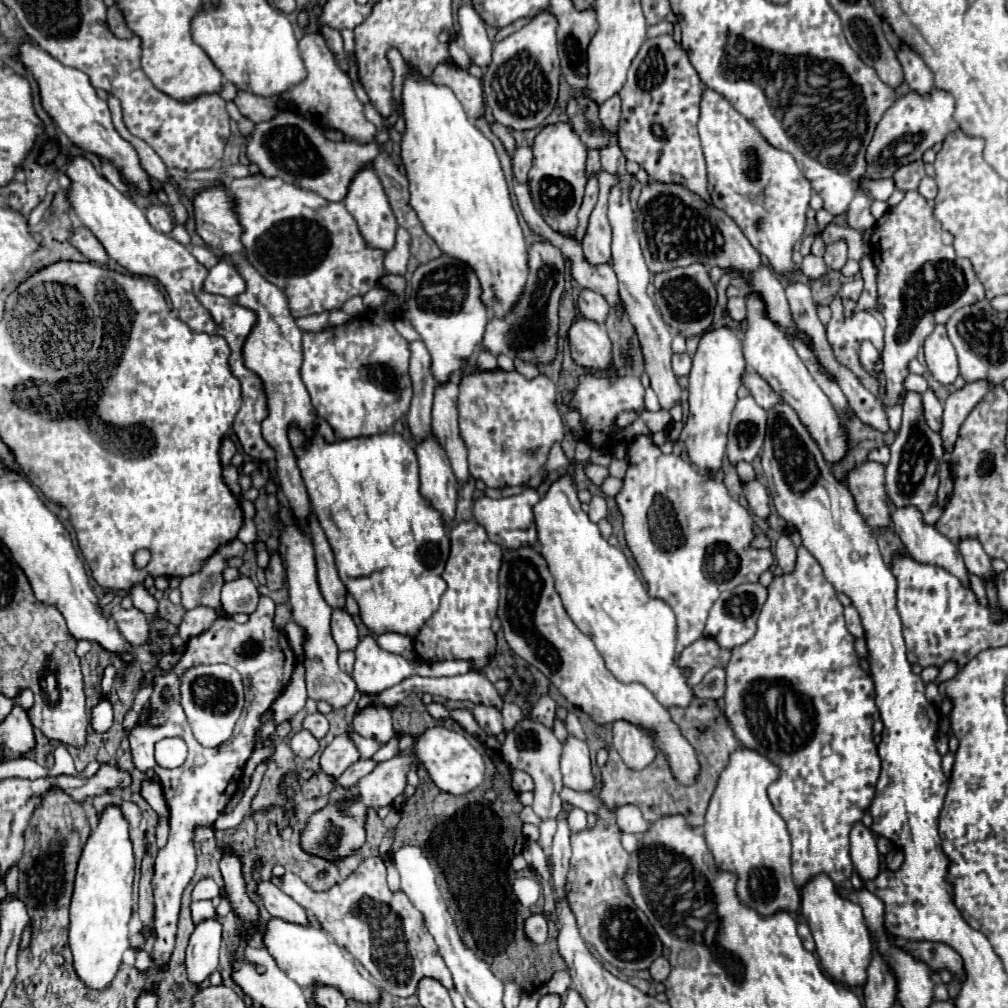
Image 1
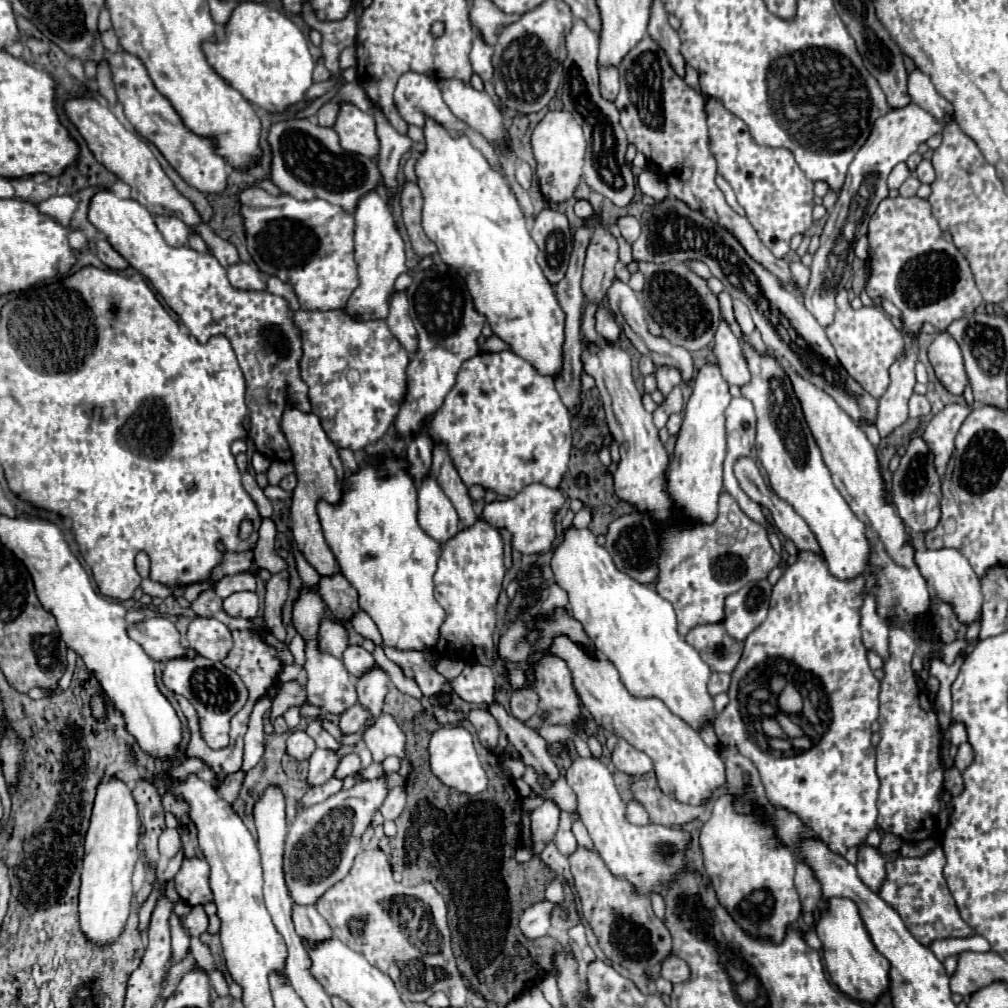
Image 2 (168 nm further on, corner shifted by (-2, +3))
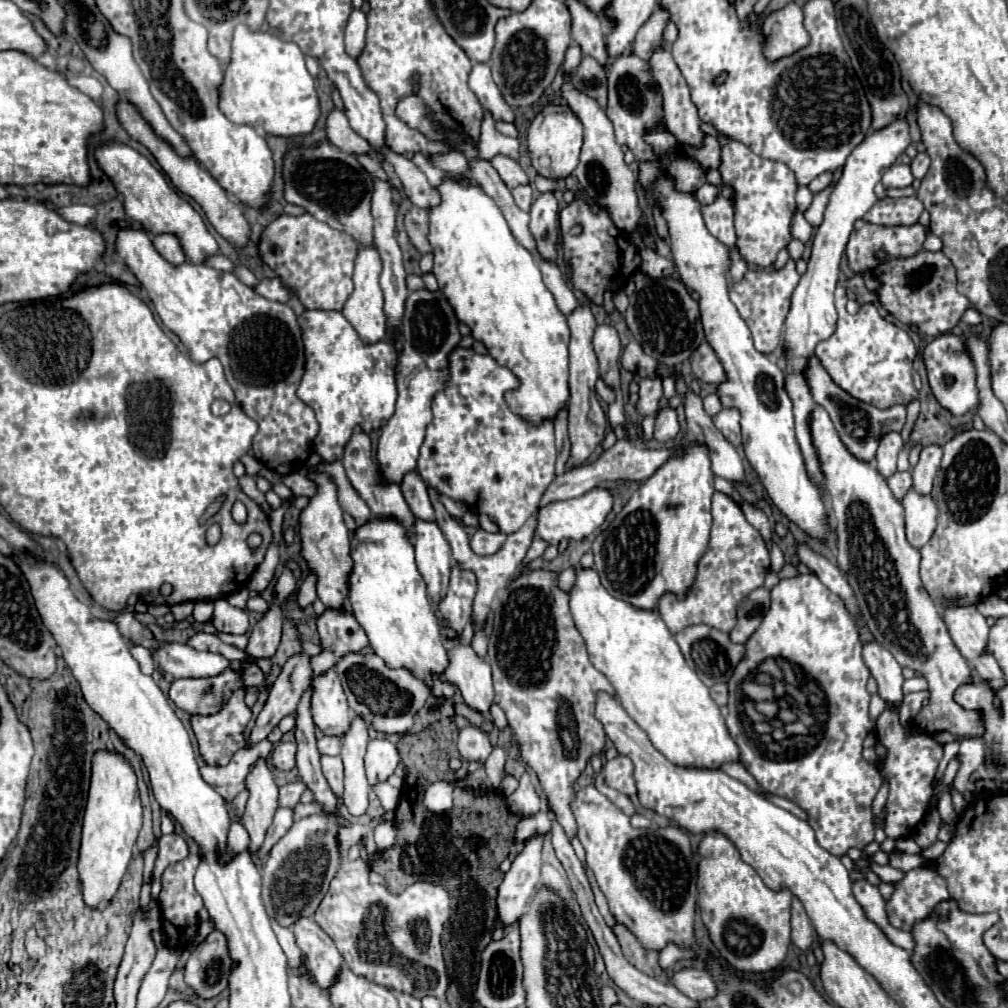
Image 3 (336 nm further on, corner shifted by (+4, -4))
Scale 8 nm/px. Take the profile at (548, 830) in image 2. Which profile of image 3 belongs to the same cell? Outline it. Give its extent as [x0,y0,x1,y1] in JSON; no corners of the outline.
[498,837,542,929]

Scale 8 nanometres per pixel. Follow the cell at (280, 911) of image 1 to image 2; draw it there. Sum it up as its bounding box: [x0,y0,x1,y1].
[292,904,332,944]

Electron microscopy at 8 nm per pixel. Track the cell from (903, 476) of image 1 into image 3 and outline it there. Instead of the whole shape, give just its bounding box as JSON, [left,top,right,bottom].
[902,489,938,549]

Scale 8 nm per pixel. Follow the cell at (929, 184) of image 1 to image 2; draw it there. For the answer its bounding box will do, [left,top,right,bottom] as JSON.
[916,160,934,184]

